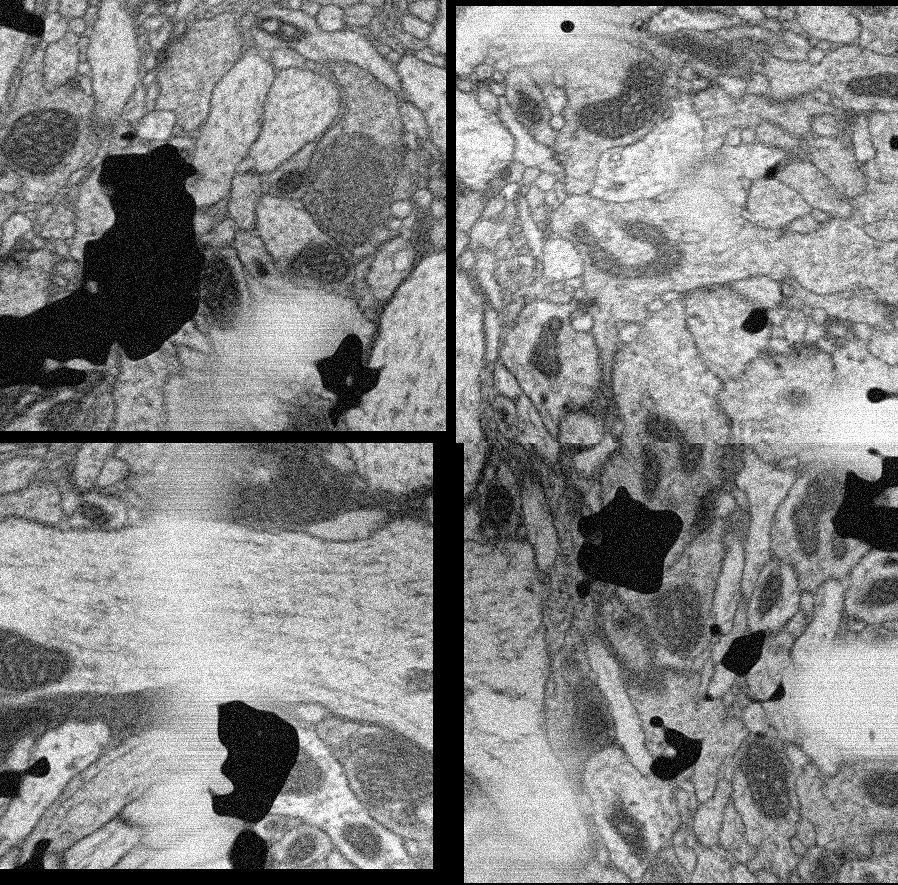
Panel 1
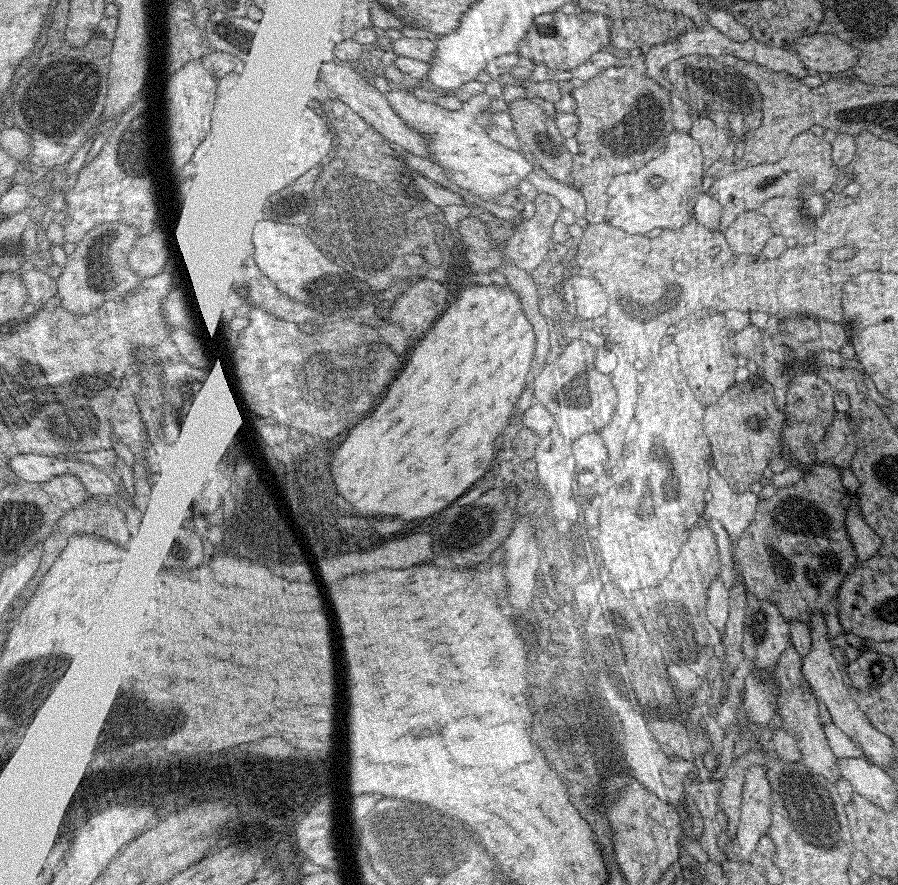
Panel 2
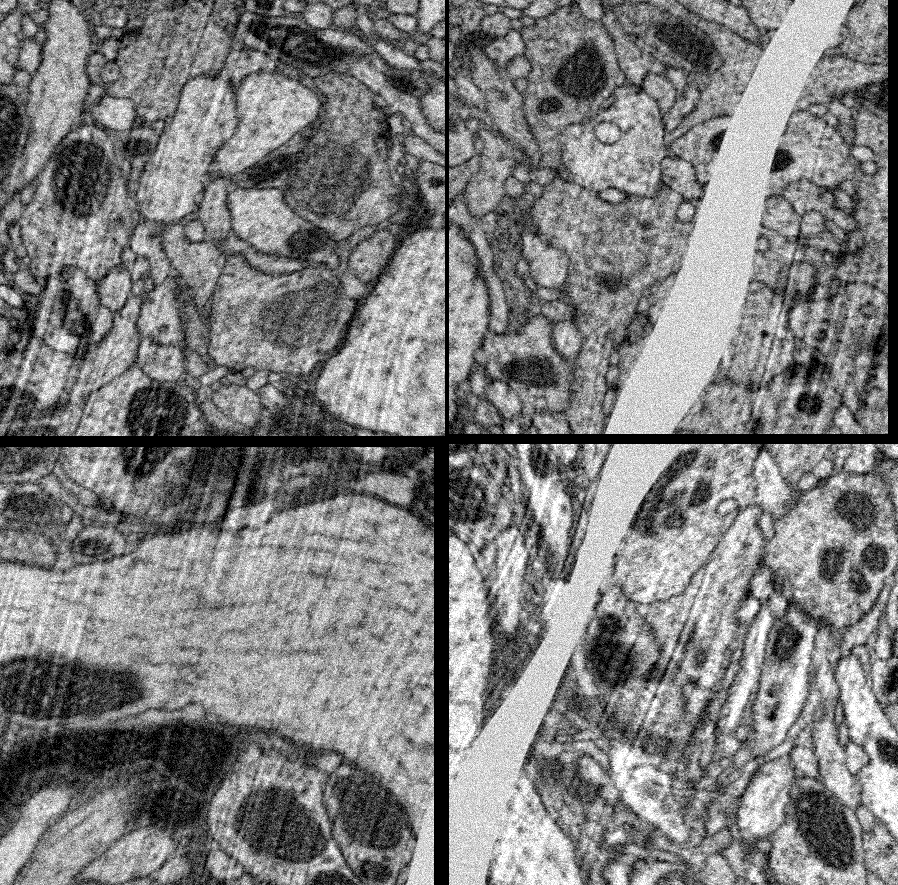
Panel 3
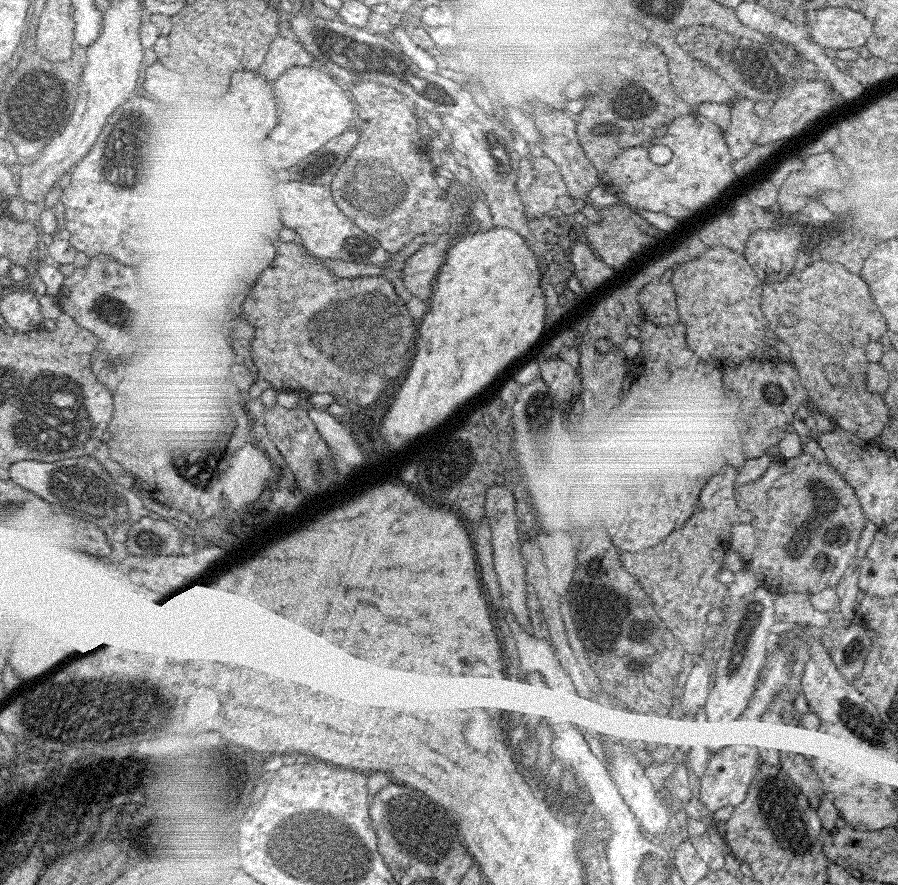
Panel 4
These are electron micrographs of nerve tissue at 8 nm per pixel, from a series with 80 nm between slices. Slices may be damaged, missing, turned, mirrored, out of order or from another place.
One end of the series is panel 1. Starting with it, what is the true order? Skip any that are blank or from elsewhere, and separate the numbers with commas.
1, 2, 3, 4

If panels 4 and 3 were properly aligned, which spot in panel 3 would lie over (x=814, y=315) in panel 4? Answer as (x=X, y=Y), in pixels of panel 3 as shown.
(x=846, y=328)

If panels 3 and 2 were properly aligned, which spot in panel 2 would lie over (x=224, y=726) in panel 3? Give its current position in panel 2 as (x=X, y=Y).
(x=307, y=755)

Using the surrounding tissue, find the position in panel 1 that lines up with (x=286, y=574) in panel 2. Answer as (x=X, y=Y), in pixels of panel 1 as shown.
(x=271, y=531)

